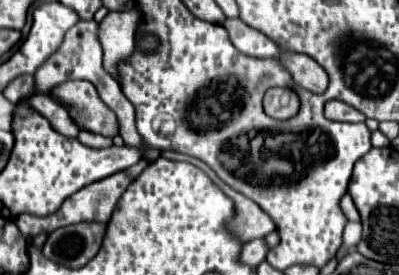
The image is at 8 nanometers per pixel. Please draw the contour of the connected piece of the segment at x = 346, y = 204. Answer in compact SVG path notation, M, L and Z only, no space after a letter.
M344 194L344 196L342 196L340 208L342 208L342 212L344 212L344 216L346 216L348 220L356 220L356 222L360 220L358 210L356 210L356 206L354 206L354 202L352 202L352 198L350 198L350 194Z

